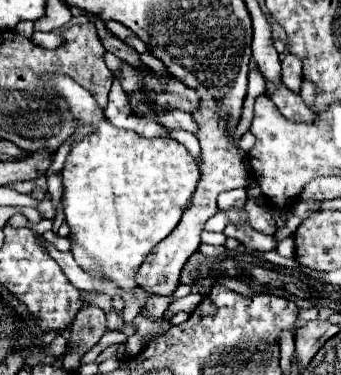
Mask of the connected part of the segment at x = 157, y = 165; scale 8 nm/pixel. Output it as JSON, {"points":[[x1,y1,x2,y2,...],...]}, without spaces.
{"points":[[40,75,40,83,46,91,60,95,66,105,68,113,72,115,74,133,82,127,94,127,94,131,80,141,72,143,70,155,66,157,66,165,62,171,64,181,64,215,70,227,70,243,72,255,76,263,90,275,102,275,106,281,114,283,122,291,134,291,136,285,136,271,140,263,146,259,150,249,156,243,166,239,176,225,180,223,182,213,188,209,188,203,196,191,200,181,200,169,194,157,186,151,186,147,174,139,146,139,132,129,114,127,106,117,104,111,98,107,96,99,80,87,68,75]]}

